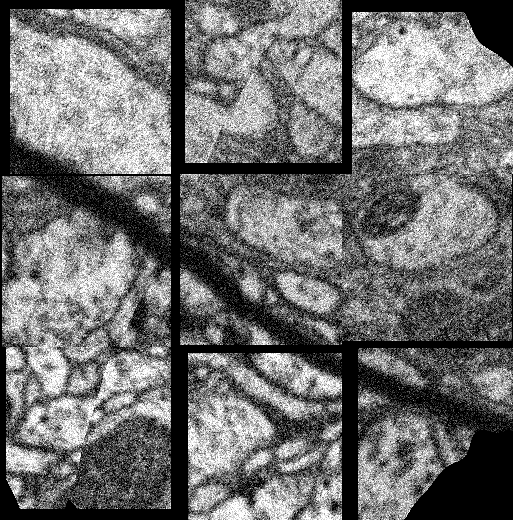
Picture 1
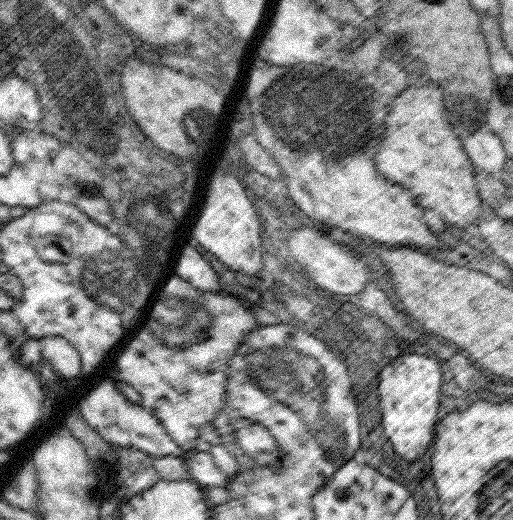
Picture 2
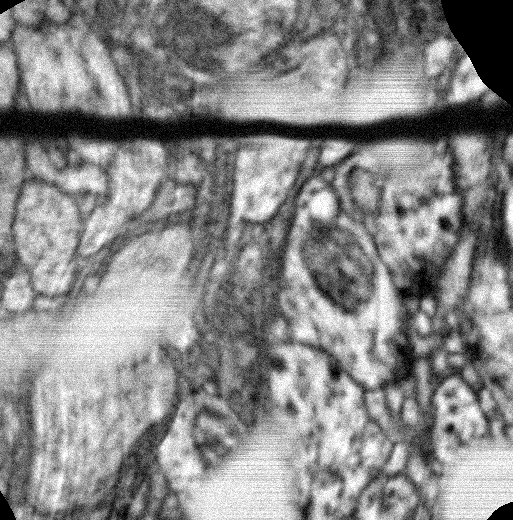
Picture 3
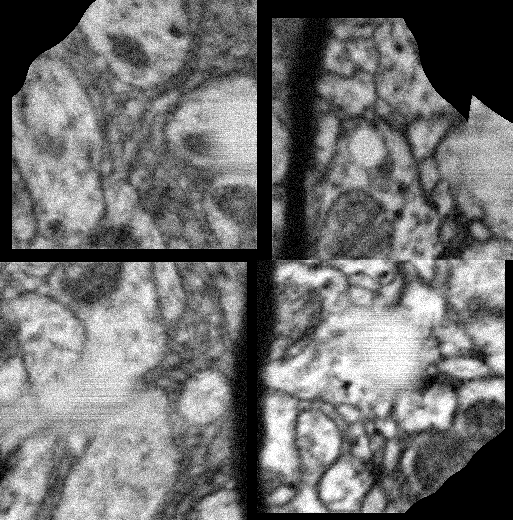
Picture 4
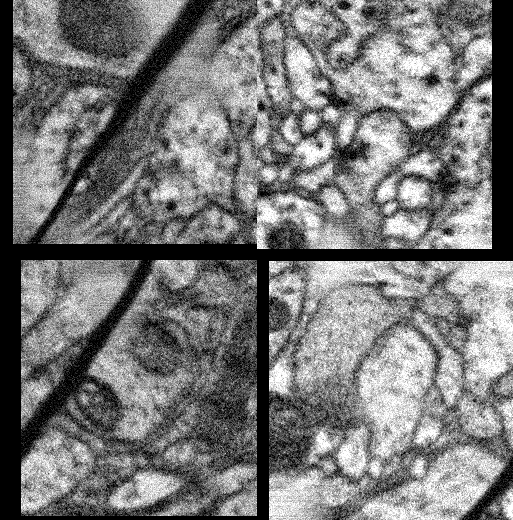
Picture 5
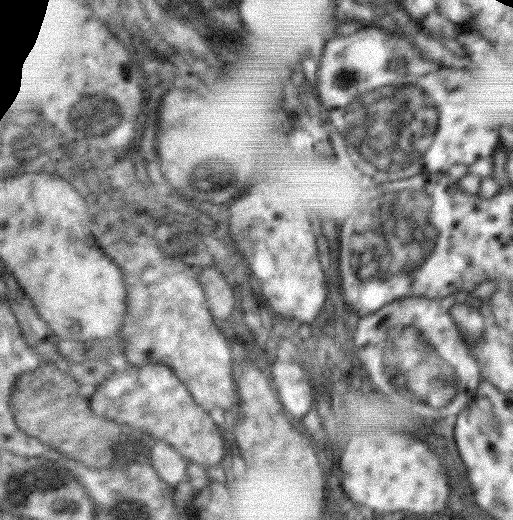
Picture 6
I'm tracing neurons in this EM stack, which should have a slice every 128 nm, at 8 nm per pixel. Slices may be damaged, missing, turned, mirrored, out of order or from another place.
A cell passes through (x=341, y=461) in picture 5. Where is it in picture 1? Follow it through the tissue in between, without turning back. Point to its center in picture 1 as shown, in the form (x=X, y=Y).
(x=217, y=21)

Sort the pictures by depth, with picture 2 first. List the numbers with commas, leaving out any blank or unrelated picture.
2, 4, 6, 1, 3, 5

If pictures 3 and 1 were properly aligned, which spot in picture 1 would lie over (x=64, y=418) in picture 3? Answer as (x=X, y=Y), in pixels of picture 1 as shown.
(x=75, y=72)

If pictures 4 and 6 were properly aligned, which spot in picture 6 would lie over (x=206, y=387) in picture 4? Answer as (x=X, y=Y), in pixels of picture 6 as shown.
(x=284, y=372)

